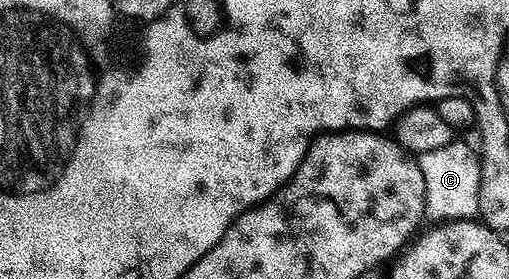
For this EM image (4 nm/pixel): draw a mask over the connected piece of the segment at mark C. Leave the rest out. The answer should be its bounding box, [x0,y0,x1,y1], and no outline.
[417,138,479,222]

